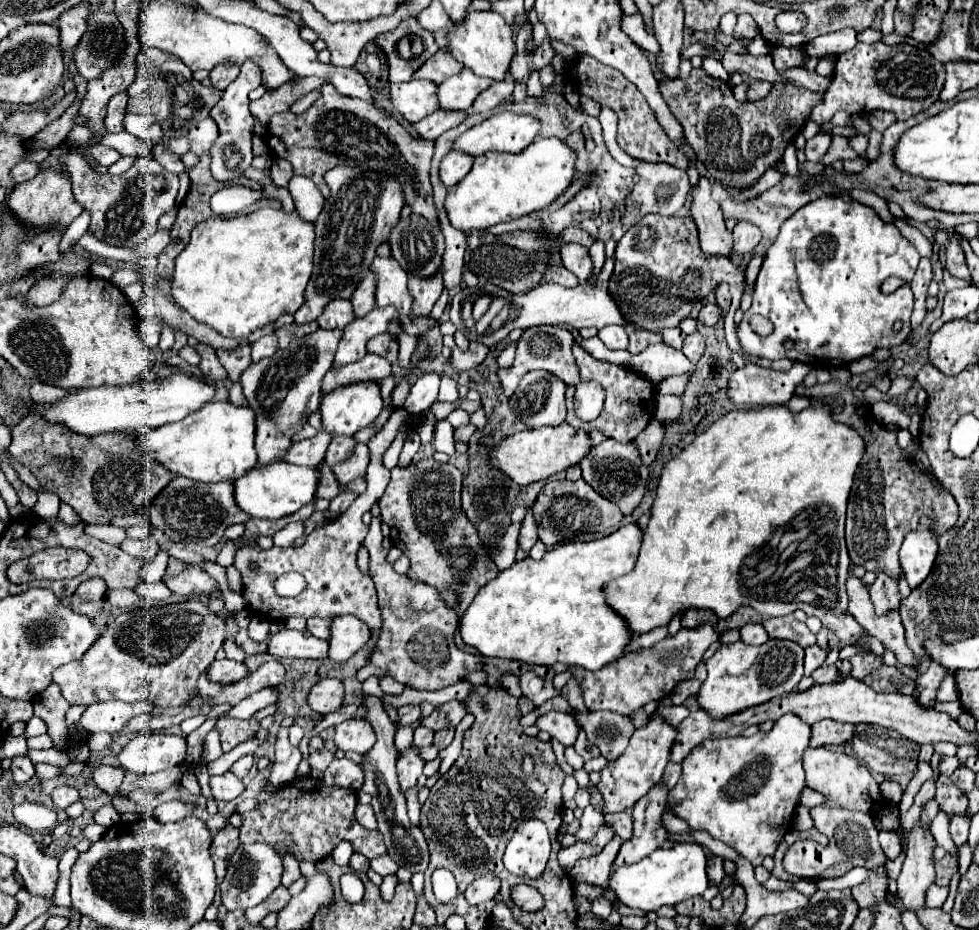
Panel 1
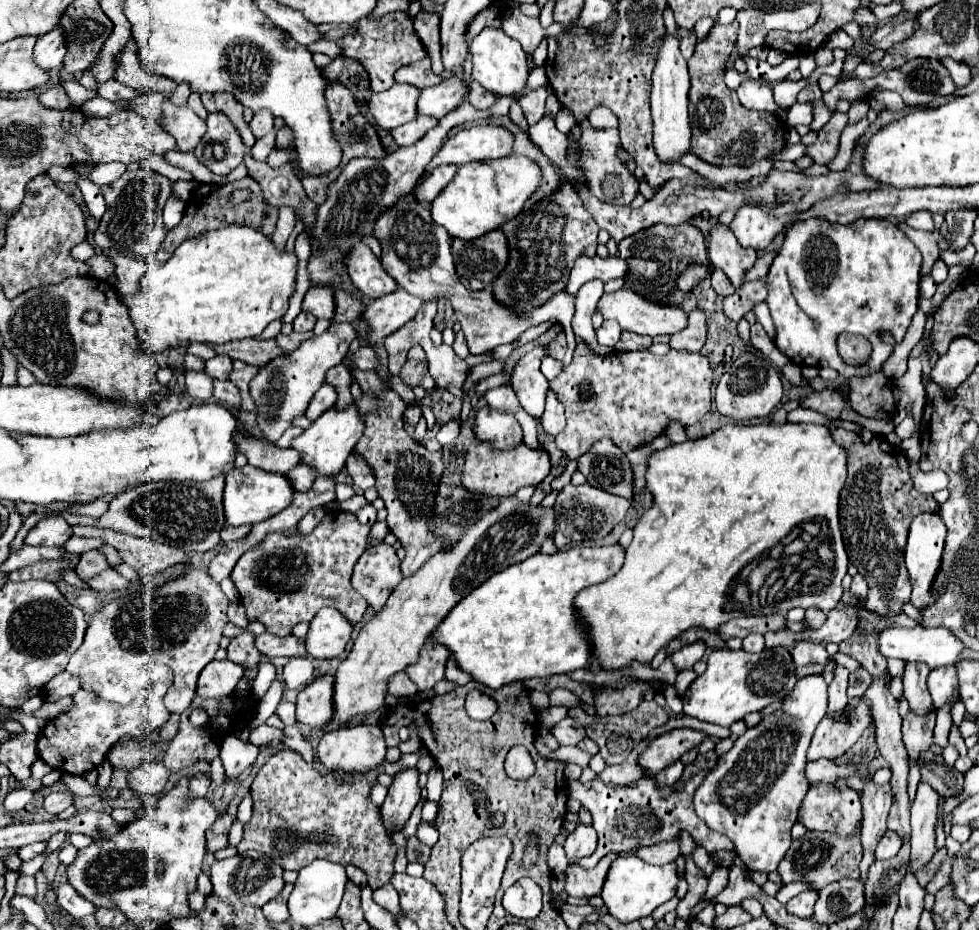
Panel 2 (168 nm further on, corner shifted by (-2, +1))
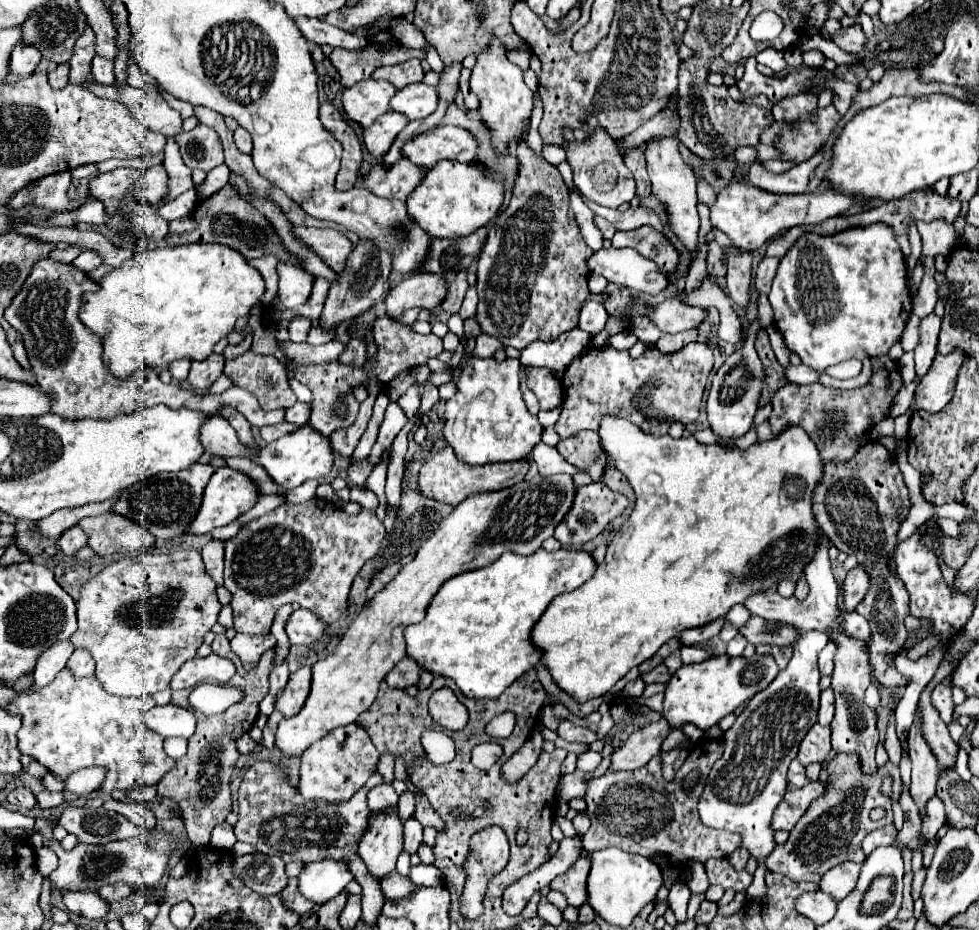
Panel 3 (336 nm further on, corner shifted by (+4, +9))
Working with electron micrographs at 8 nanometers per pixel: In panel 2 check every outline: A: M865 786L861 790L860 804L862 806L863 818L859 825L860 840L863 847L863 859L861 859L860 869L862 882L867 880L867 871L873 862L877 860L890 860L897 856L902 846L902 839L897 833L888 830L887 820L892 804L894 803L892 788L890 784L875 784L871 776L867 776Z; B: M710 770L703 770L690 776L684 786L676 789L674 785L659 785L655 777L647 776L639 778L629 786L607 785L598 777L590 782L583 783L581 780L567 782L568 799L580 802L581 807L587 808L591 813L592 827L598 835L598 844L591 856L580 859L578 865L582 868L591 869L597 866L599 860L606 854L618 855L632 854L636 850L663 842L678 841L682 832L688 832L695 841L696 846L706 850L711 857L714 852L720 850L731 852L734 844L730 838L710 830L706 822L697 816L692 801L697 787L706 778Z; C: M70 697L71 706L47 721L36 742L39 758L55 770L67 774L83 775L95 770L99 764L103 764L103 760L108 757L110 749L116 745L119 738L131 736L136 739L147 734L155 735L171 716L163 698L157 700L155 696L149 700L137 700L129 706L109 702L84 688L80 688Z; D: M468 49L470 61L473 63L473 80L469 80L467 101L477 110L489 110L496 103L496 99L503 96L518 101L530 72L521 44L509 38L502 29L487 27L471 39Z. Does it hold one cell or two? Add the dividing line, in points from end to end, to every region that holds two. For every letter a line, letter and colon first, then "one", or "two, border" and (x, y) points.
A: two, border (887, 828), (874, 850), (875, 859)
B: one
C: one
D: two, border (473, 80), (485, 89), (496, 98)

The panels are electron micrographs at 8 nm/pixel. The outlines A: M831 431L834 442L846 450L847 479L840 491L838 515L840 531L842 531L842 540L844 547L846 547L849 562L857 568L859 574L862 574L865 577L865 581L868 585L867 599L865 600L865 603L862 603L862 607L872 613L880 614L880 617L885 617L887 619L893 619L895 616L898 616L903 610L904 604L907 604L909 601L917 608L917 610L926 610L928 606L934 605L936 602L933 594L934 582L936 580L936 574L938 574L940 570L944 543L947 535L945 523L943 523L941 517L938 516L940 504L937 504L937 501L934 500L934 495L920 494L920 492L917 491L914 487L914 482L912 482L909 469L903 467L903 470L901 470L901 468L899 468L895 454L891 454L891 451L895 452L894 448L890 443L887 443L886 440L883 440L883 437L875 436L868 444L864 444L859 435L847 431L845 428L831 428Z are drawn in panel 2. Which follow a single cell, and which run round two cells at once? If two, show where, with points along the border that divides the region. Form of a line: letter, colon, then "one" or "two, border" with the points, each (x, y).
A: two, border (937, 513), (920, 513), (911, 521), (908, 529), (903, 560), (911, 584), (910, 600)

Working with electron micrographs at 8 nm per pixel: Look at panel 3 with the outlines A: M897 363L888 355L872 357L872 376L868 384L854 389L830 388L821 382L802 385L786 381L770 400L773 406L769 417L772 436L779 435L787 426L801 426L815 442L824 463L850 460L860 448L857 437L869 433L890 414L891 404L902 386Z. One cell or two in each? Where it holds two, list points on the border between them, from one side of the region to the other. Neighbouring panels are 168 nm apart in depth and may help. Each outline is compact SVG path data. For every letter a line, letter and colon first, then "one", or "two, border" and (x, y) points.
A: one

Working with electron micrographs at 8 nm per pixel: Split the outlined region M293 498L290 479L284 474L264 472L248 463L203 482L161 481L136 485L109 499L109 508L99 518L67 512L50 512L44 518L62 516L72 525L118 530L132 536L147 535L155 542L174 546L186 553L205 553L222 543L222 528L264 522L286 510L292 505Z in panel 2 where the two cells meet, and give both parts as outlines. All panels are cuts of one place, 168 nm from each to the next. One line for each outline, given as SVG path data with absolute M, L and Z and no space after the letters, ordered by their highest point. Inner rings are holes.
M250 466L234 468L225 474L223 510L226 526L254 525L274 517L292 505L294 490L284 474L264 472Z
M225 474L219 477L211 478L211 480L197 482L197 481L161 481L151 482L142 485L136 485L123 491L112 499L108 500L109 508L102 516L93 517L87 515L70 515L70 513L47 513L44 518L49 516L62 516L66 518L68 523L72 525L87 525L100 529L118 530L124 534L132 534L132 536L149 536L155 542L162 542L167 546L174 546L186 553L205 553L213 550L216 546L222 543L220 533L222 528L226 527L224 510L223 510L223 492L225 486Z

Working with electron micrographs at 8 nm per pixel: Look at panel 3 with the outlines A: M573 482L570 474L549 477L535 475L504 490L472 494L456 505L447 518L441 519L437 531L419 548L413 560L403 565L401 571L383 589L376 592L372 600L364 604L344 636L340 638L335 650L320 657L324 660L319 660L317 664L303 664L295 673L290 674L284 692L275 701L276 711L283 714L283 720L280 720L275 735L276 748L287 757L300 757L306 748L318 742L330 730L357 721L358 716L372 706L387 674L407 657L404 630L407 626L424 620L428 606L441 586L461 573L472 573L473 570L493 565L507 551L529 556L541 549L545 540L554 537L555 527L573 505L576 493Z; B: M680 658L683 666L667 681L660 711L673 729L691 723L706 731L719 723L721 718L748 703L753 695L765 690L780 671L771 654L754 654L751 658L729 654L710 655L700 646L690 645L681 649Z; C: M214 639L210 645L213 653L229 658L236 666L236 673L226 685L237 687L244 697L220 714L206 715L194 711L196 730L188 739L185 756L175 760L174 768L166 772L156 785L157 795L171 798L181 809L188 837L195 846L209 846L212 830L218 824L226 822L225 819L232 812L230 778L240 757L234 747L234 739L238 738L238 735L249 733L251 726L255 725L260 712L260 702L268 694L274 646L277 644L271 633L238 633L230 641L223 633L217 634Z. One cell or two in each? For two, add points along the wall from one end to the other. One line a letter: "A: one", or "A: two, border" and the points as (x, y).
A: two, border (311, 664), (309, 693), (302, 708), (294, 715), (283, 717)
B: two, border (710, 656), (701, 661), (683, 665)
C: two, border (230, 641), (229, 645), (232, 651), (247, 669), (254, 666), (268, 649), (273, 649)

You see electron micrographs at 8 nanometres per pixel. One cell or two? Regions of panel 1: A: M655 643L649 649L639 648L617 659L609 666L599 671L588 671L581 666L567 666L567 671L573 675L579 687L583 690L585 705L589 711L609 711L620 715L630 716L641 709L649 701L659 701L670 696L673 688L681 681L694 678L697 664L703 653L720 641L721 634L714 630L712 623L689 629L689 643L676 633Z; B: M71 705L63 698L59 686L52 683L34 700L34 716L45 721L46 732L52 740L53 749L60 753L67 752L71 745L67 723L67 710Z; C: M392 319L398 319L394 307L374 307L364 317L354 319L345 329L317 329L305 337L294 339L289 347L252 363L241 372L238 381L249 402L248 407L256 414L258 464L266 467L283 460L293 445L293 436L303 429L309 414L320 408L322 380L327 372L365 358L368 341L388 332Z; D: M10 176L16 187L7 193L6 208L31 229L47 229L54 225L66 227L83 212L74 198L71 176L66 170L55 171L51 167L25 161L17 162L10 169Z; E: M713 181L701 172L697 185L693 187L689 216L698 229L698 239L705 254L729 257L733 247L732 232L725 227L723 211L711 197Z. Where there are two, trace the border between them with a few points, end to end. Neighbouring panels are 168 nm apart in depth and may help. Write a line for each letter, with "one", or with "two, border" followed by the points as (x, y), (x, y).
A: one
B: one
C: two, border (342, 330), (331, 363), (332, 367)
D: two, border (42, 168), (32, 177), (16, 184)
E: one

